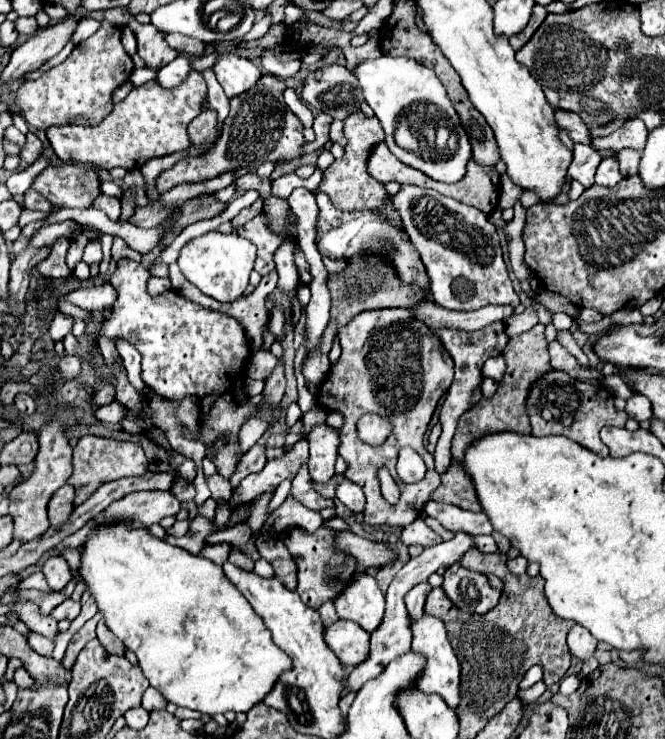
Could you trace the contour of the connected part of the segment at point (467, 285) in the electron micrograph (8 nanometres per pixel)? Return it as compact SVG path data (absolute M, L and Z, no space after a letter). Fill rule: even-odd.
M401 186L399 194L393 196L393 206L399 210L403 218L403 226L409 234L409 240L417 248L427 274L431 278L431 292L439 306L447 310L475 310L487 304L511 304L519 306L519 296L515 294L507 266L501 256L497 228L489 222L487 214L457 200L445 198L435 190L423 190L419 186Z

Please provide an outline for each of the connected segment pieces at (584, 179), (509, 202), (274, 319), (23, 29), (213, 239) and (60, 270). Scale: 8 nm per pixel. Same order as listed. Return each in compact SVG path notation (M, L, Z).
M575 144L573 146L573 162L569 166L569 178L579 180L583 186L591 186L595 182L595 170L601 162L601 154L593 146Z
M503 174L500 182L498 208L501 210L512 208L519 201L522 193L523 189L513 184L511 179Z
M275 306L271 310L271 326L269 328L277 338L281 338L281 334L283 334L283 312L279 306Z
M19 18L19 20L15 22L15 26L17 26L19 34L25 34L25 36L33 36L33 34L39 30L35 18Z
M207 232L185 244L179 254L179 268L183 276L195 284L205 296L227 304L241 298L249 286L249 274L255 262L255 246L237 234Z
M59 238L59 242L55 242L55 246L51 248L51 254L47 256L47 260L43 260L37 270L53 280L65 280L71 276L71 268L65 264L65 256L69 250L71 240L69 238Z

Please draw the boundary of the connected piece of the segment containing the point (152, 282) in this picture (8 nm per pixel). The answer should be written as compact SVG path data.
M151 276L149 280L147 280L147 292L149 292L151 296L159 296L159 294L163 294L163 292L167 292L167 290L171 290L169 278Z

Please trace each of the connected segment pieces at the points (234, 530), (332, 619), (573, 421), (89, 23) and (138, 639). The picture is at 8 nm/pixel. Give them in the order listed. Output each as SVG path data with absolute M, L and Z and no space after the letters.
M240 523L227 530L219 531L209 535L205 539L206 544L226 542L232 546L241 547L245 545L252 535L252 530L247 523Z
M325 602L325 604L319 608L319 614L321 614L321 618L323 618L323 622L325 622L327 626L331 626L331 624L335 624L335 622L339 620L333 602Z
M545 374L531 390L529 400L527 400L527 410L531 418L531 428L535 436L567 436L573 442L581 444L583 448L599 454L599 456L609 456L609 448L601 442L599 430L603 426L617 426L623 428L627 422L627 412L617 410L613 406L613 396L609 394L607 388L603 386L593 386L587 382L571 382L571 384L551 384L553 374Z
M87 16L87 18L83 18L83 22L79 22L79 26L77 26L77 30L75 30L75 34L73 34L71 42L79 44L79 42L87 40L89 36L93 36L93 34L99 30L99 26L101 26L101 22L99 22L99 20L89 18L89 16Z
M123 524L95 528L81 552L79 572L85 586L91 588L91 596L97 600L109 630L135 652L149 684L177 706L209 716L229 710L249 712L265 700L277 678L293 668L291 658L273 642L263 618L253 612L221 566L151 536L147 528L135 530Z

